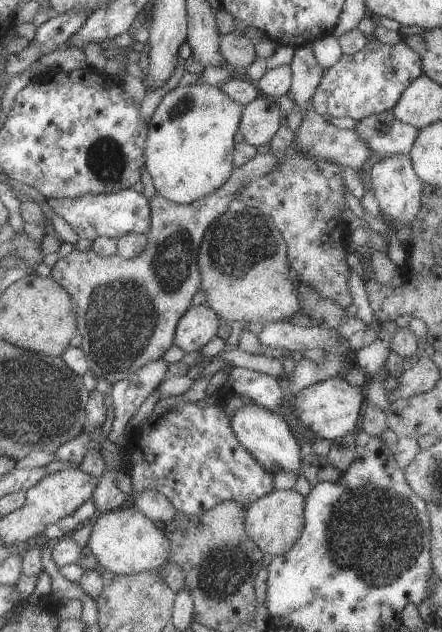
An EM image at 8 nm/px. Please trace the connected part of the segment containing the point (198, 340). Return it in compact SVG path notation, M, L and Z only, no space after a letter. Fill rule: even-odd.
M205 304L190 306L177 321L173 345L184 353L198 351L216 336L220 321Z

